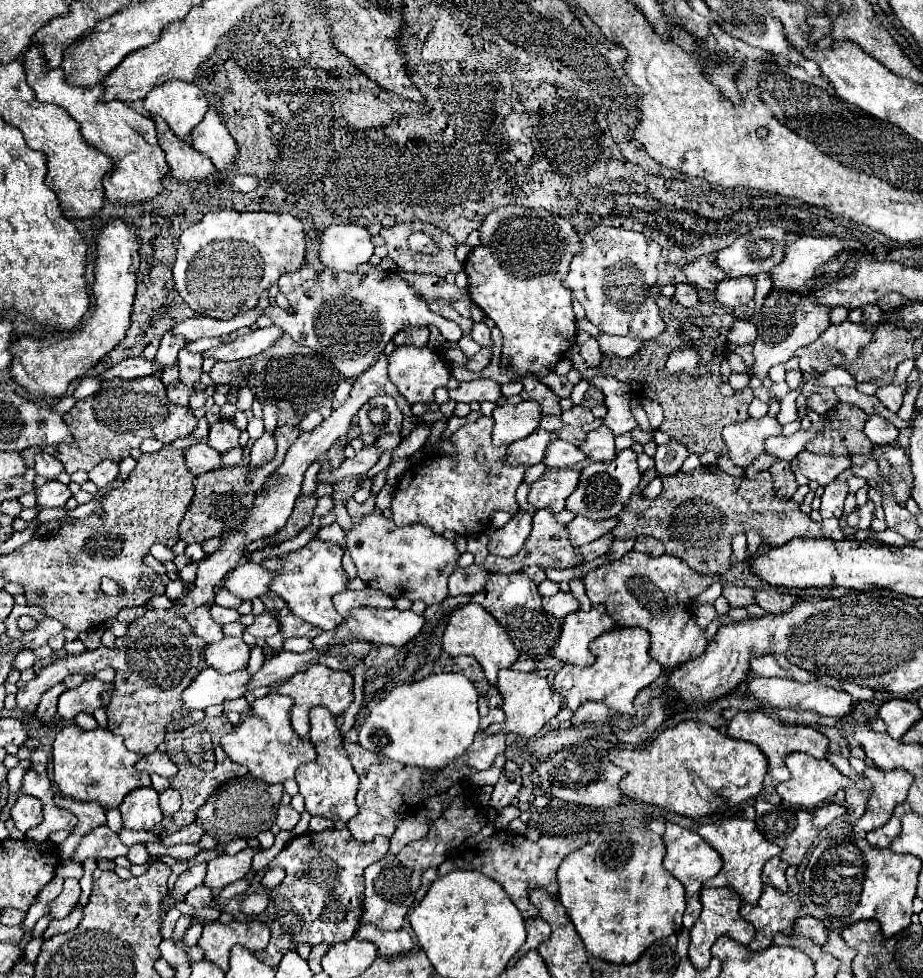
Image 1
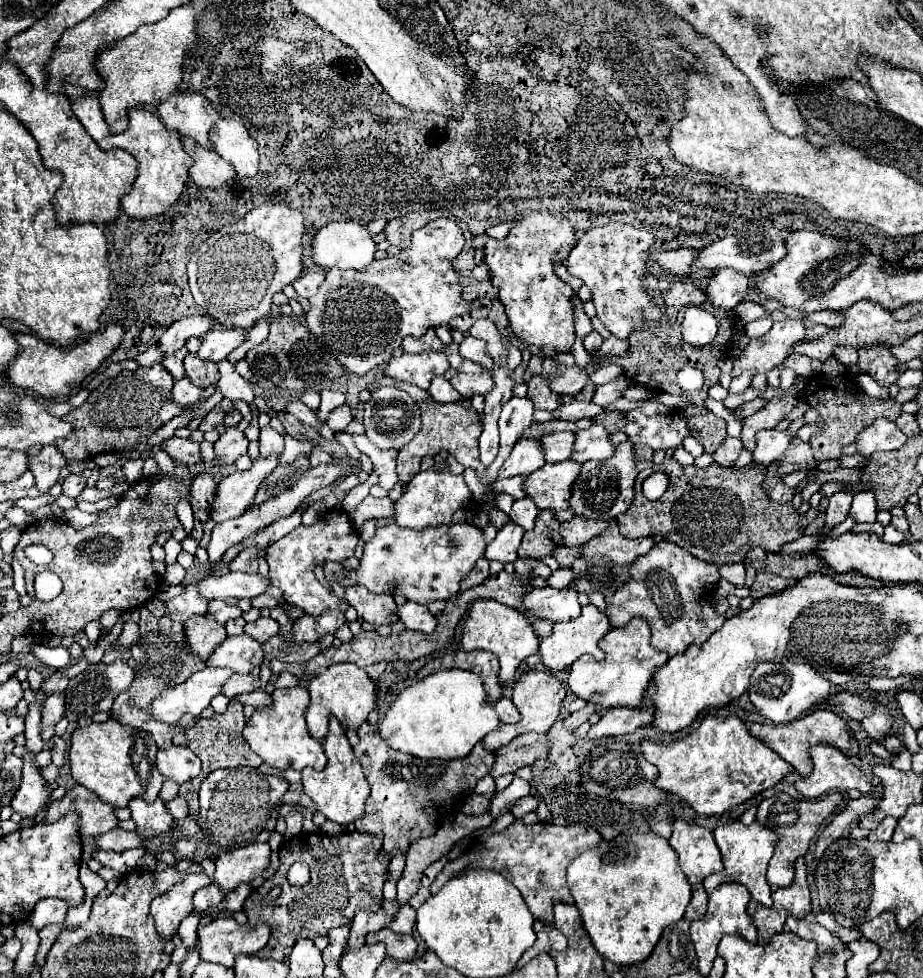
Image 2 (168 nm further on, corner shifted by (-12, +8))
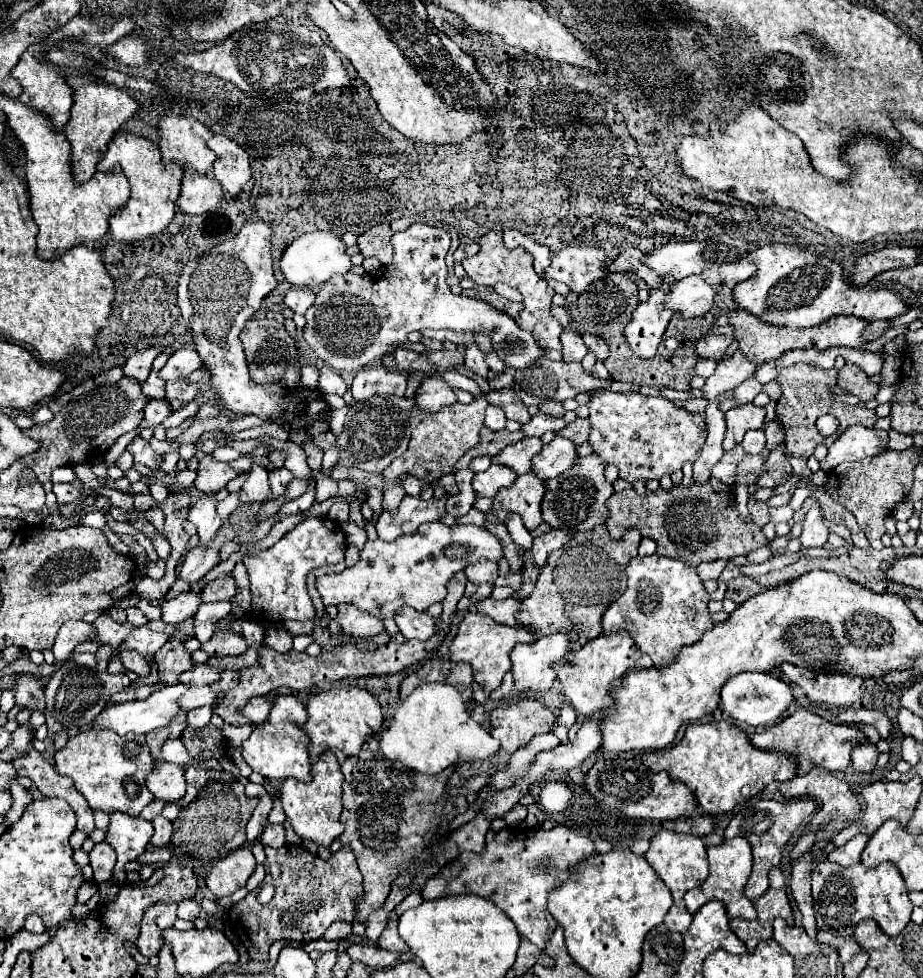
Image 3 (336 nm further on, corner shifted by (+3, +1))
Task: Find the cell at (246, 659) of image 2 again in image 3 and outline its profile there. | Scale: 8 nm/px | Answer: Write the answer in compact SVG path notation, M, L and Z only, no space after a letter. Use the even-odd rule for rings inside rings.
M203 663L203 665L195 665L191 671L181 673L181 683L189 683L189 685L213 685L215 681L221 679L221 671L215 665Z

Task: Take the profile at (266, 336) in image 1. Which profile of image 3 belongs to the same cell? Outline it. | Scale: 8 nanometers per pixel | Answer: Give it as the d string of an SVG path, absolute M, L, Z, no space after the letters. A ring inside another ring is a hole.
M179 349L169 357L165 367L159 371L159 375L161 375L161 379L169 381L169 379L177 379L177 377L189 377L193 371L197 371L201 367L203 367L203 359L199 357L199 353L195 349Z

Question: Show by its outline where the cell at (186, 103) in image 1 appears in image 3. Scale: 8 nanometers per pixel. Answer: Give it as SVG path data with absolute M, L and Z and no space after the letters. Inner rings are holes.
M163 115L159 119L159 149L163 163L181 163L193 171L207 173L215 161L207 139L213 135L203 123L185 115Z

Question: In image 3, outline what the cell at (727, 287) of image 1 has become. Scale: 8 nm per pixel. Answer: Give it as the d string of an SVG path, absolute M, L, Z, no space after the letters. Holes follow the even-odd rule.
M691 275L673 285L667 293L667 307L685 317L703 317L715 303L715 289L699 275Z

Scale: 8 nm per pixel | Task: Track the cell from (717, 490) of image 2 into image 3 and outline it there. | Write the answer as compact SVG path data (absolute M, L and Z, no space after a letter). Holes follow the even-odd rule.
M697 481L689 487L673 485L669 491L659 487L643 495L637 495L633 487L619 491L609 499L609 519L605 527L611 539L621 539L629 529L637 529L643 537L651 537L657 543L659 555L693 567L705 561L729 561L769 543L761 527L741 517L735 497L717 493L711 483Z

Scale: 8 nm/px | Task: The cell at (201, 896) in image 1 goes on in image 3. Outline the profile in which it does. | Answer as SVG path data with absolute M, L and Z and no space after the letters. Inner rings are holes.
M185 899L185 901L181 901L179 907L177 907L177 917L179 917L179 919L185 919L185 921L197 919L199 913L201 913L201 905L199 905L197 899Z

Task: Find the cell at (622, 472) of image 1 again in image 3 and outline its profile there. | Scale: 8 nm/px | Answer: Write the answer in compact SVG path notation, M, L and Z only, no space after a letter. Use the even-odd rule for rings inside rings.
M593 453L581 457L577 461L577 467L573 467L573 471L565 471L565 475L545 481L547 491L541 503L543 521L555 529L567 529L571 533L589 531L595 525L603 525L609 517L607 499L613 495L613 485L605 479L603 471L605 471L605 461L601 459L601 455Z

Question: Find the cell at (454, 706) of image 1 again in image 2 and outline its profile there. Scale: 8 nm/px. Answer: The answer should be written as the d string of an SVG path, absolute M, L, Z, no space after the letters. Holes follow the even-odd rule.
M440 670L400 692L380 722L380 736L394 750L422 760L458 760L498 726L500 718L486 702L480 676L470 670Z

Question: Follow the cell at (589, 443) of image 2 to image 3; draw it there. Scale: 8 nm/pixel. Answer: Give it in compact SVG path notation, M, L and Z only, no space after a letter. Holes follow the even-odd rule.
M557 435L549 445L545 445L545 451L533 459L533 471L547 481L569 471L577 459L577 445L571 439Z

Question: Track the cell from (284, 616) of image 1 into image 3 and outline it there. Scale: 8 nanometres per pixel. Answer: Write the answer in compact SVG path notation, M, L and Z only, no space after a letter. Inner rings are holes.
M267 627L265 631L265 645L273 647L279 653L287 653L291 650L291 635L283 627Z

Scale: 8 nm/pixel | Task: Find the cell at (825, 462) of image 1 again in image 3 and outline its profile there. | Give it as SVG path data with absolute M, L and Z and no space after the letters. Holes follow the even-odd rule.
M747 455L741 463L741 467L737 469L737 483L743 485L755 485L759 475L765 469L765 459L763 455Z

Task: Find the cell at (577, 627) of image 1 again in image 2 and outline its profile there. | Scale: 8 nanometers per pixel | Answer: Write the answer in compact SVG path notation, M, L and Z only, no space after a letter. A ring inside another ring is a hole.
M588 604L582 608L582 614L570 622L560 622L554 626L554 632L548 638L540 640L540 658L548 670L568 670L582 654L592 654L596 660L604 660L604 652L598 648L600 638L610 630L610 622L606 614L602 614L596 606Z

